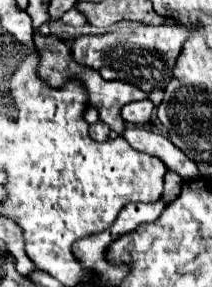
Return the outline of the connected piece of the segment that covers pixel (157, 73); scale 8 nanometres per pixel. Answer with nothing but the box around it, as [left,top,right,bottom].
[71,23,189,93]

